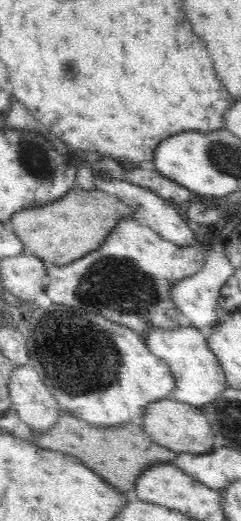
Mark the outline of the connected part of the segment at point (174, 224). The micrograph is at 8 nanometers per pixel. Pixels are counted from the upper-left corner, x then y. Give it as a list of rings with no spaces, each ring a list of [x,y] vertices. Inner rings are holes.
[[[96,173],[94,174],[97,190],[113,194],[117,196],[121,202],[125,202],[127,206],[131,206],[131,208],[133,208],[134,219],[143,223],[147,227],[150,227],[153,231],[156,231],[163,239],[176,243],[181,247],[185,247],[185,245],[195,245],[195,243],[199,241],[200,233],[194,232],[189,228],[189,226],[187,226],[187,220],[183,219],[183,217],[177,212],[174,204],[169,203],[167,200],[159,197],[152,191],[143,189],[142,187],[129,183],[128,181],[103,179],[101,177],[96,177]]]

